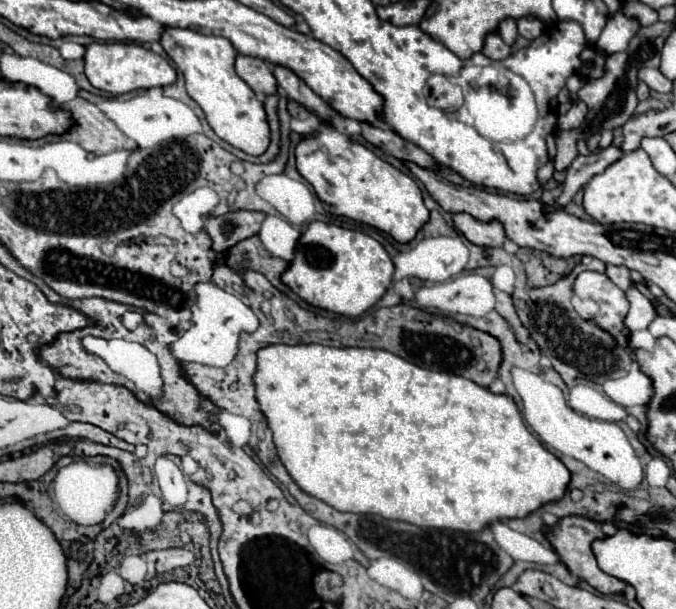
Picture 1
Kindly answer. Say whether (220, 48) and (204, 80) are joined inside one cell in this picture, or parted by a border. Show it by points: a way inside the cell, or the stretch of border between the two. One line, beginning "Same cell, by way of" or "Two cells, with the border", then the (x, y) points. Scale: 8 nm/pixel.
Same cell, by way of (223, 63), (210, 84)

